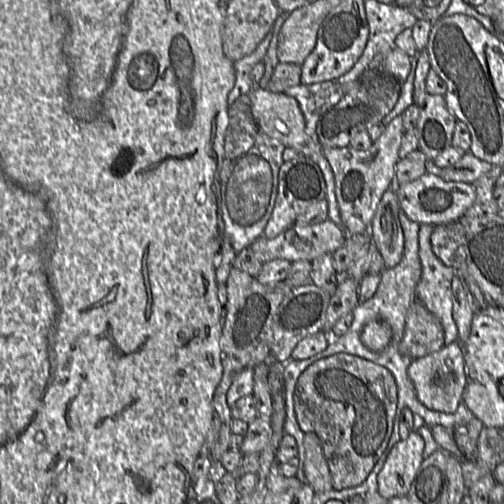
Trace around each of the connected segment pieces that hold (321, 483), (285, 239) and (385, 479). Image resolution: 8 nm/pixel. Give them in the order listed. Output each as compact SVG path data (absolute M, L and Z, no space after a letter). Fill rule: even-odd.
M314 432L305 433L303 445L305 449L303 469L306 483L315 493L332 490L332 478L319 437Z
M326 219L324 222L315 225L300 225L294 223L284 232L272 239L268 239L262 235L250 245L250 248L254 256L261 263L266 263L274 259L285 259L289 262L298 260L311 262L321 255L333 254L345 244L346 239L347 234L343 228L338 227L331 220Z
M412 431L408 438L400 440L389 452L377 475L377 492L385 499L407 496L411 483L424 460L423 437Z

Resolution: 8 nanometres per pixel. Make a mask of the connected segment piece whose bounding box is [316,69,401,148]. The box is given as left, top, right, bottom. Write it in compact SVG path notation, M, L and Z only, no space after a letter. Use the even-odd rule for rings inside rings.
M367 69L356 81L358 86L353 86L336 105L330 107L319 118L316 133L322 148L349 147L353 136L381 122L399 98L401 84L392 76Z

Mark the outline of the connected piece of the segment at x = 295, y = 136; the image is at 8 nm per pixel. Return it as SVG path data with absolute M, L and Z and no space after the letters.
M257 86L253 87L248 95L251 102L251 113L259 131L279 141L285 147L297 150L307 158L316 152L316 145L305 132L305 118L295 98Z

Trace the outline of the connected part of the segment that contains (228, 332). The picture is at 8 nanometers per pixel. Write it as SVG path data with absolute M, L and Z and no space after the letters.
M231 267L225 285L227 302L224 306L222 333L219 340L222 355L235 357L244 368L269 361L274 319L281 302L292 288L286 281L262 284L235 267Z

